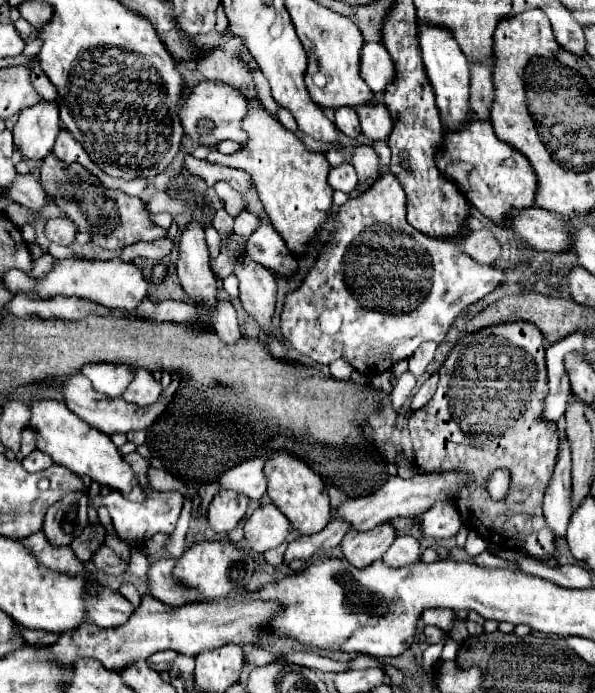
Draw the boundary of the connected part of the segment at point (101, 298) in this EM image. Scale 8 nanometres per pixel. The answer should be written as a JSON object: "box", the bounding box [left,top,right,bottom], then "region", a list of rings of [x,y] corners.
{"box":[4,258,148,312],"region":[[[120,258],[114,260],[56,260],[52,272],[44,280],[34,280],[26,272],[10,270],[6,272],[4,286],[12,290],[14,294],[30,294],[40,298],[52,298],[52,296],[80,296],[88,298],[92,302],[98,302],[106,308],[118,308],[132,312],[148,294],[148,284],[142,274],[142,270],[134,262],[124,262]]]}

